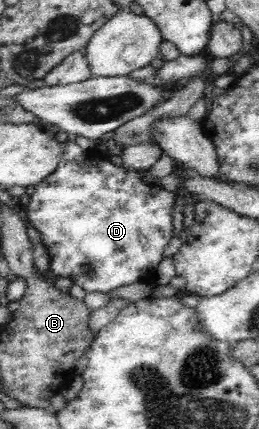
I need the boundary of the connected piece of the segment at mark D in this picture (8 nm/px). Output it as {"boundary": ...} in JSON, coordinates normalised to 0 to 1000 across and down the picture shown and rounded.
{"boundary":[[[255,326],[232,336],[232,382],[174,420],[158,420],[127,434],[100,436],[100,450],[112,452],[112,476],[104,476],[104,513],[112,513],[112,527],[127,527],[151,538],[158,548],[162,571],[185,585],[193,597],[193,627],[205,632],[205,643],[220,648],[274,648],[278,662],[313,667],[332,683],[390,681],[421,683],[432,676],[459,671],[463,667],[490,667],[490,662],[514,662],[514,657],[579,653],[606,627],[606,618],[629,606],[629,583],[653,559],[668,555],[668,480],[672,471],[691,457],[691,443],[645,445],[622,434],[595,434],[552,420],[537,403],[521,394],[498,394],[490,389],[452,389],[436,385],[417,368],[390,366],[351,368],[328,354],[320,345],[309,345],[290,329]]]}

